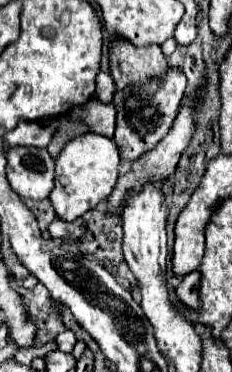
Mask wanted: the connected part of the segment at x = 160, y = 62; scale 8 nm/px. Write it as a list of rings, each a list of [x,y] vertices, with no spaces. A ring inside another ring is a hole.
[[[113,40],[109,48],[111,76],[117,90],[131,84],[147,84],[153,78],[161,78],[171,68],[159,46],[135,48],[129,42]]]

